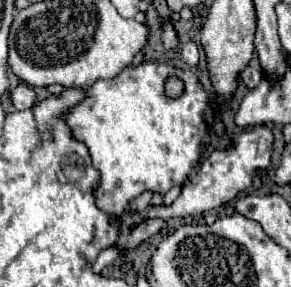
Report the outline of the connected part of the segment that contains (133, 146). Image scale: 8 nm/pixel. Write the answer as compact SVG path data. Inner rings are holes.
M142 62L138 66L126 66L118 76L110 80L96 80L92 86L86 86L84 98L62 112L62 120L70 126L72 136L88 146L94 168L100 172L100 180L94 190L96 206L106 214L122 214L144 190L164 194L172 186L182 186L190 172L196 168L204 146L210 142L208 126L202 120L206 104L208 98L198 78L190 70L182 70L170 64ZM168 78L180 78L184 82L184 92L178 98L166 96L164 86Z

